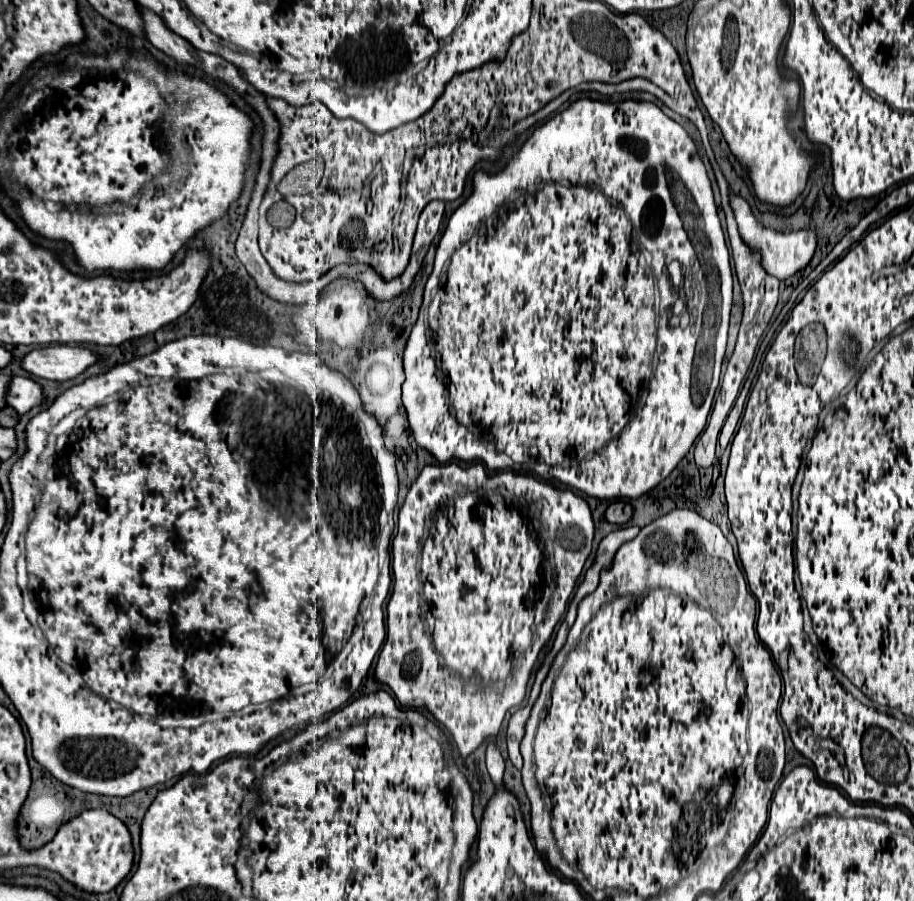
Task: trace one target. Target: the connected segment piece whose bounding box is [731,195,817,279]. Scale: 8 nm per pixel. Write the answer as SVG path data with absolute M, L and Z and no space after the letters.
M731 195L731 205L733 205L733 211L735 211L735 219L739 223L739 231L741 231L743 241L747 241L753 247L759 247L759 253L763 257L763 267L771 275L775 275L777 279L787 279L811 261L811 257L815 253L815 245L817 245L817 237L815 237L813 231L803 229L803 231L779 233L779 231L773 231L773 229L765 229L765 227L759 225L759 221L755 219L755 215L753 215L753 211L747 205L745 199L741 199L737 195Z

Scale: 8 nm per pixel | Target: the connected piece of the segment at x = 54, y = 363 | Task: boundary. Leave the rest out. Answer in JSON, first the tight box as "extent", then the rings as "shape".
{"extent":[21,345,97,381],"shape":[[[51,345],[29,351],[21,357],[21,369],[29,375],[53,381],[67,381],[93,365],[97,357],[83,347]]]}

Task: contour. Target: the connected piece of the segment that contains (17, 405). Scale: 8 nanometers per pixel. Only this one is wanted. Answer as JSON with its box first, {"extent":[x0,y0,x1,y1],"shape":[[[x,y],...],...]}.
{"extent":[7,377,43,415],"shape":[[[13,377],[7,387],[7,405],[13,407],[19,415],[43,403],[41,387],[29,377]]]}

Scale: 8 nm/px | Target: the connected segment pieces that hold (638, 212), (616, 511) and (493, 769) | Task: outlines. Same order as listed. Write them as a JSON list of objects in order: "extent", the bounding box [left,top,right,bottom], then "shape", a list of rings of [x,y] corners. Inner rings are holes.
[{"extent":[403,97,733,499],"shape":[[[583,97],[583,99],[577,99],[577,101],[573,101],[573,103],[571,103],[571,105],[569,105],[569,107],[567,107],[567,109],[565,109],[565,111],[561,111],[561,113],[557,113],[557,115],[555,115],[555,117],[551,117],[551,119],[549,119],[549,121],[547,121],[547,123],[545,123],[545,125],[541,125],[541,127],[537,127],[537,129],[535,129],[535,131],[533,131],[533,133],[531,133],[531,137],[529,137],[529,139],[527,139],[527,141],[525,141],[525,143],[523,143],[523,145],[521,145],[521,147],[519,147],[519,149],[517,149],[517,153],[513,153],[513,155],[511,155],[511,157],[509,157],[509,161],[507,161],[507,165],[505,165],[505,167],[503,167],[503,169],[501,169],[501,171],[499,171],[499,173],[487,173],[487,171],[483,171],[483,169],[481,169],[481,171],[477,171],[477,173],[475,173],[475,175],[473,175],[473,191],[471,191],[471,195],[469,195],[469,197],[467,197],[467,199],[465,199],[465,201],[463,201],[463,205],[461,205],[461,207],[459,207],[459,209],[457,209],[457,211],[455,211],[455,213],[453,213],[453,215],[451,215],[451,217],[449,217],[449,221],[447,221],[447,227],[445,227],[445,231],[443,231],[443,237],[441,237],[441,241],[439,241],[439,245],[437,245],[437,247],[436,247],[436,253],[435,253],[435,259],[434,259],[434,263],[435,263],[435,271],[431,271],[431,275],[430,275],[430,277],[429,277],[429,278],[428,278],[428,281],[427,281],[427,284],[426,284],[426,285],[425,285],[425,288],[424,288],[424,294],[423,294],[423,303],[422,303],[422,305],[421,305],[421,308],[420,308],[420,311],[419,311],[419,316],[418,316],[418,319],[417,319],[417,322],[416,322],[416,323],[415,323],[415,325],[414,325],[414,326],[413,326],[413,328],[412,328],[412,331],[411,331],[411,335],[409,335],[409,339],[407,339],[407,345],[405,345],[405,351],[403,351],[403,369],[405,369],[405,381],[403,381],[403,405],[405,405],[405,411],[407,411],[407,417],[409,417],[409,427],[411,427],[411,433],[413,433],[413,439],[415,439],[415,441],[417,441],[417,445],[419,445],[419,447],[421,447],[421,449],[425,449],[425,451],[429,451],[429,453],[431,453],[431,455],[433,455],[433,457],[435,457],[435,459],[437,459],[437,461],[439,461],[439,463],[449,463],[449,461],[463,461],[463,463],[483,463],[483,465],[485,465],[485,467],[487,467],[487,469],[489,469],[489,471],[505,471],[505,469],[511,469],[511,471],[515,471],[515,473],[529,473],[529,475],[535,475],[535,477],[541,477],[541,479],[543,479],[543,481],[553,481],[553,483],[561,483],[561,485],[565,485],[565,487],[573,487],[573,489],[577,489],[577,491],[583,491],[583,493],[585,493],[585,495],[589,495],[589,497],[597,497],[597,499],[637,499],[637,497],[641,497],[641,495],[645,495],[645,493],[647,493],[647,491],[651,491],[651,489],[653,489],[653,487],[657,487],[657,485],[659,485],[659,483],[661,483],[661,481],[663,481],[663,479],[667,479],[667,477],[669,477],[669,473],[671,473],[671,471],[673,471],[673,469],[675,469],[675,467],[677,467],[677,465],[679,465],[679,461],[681,461],[681,459],[683,459],[683,457],[685,457],[685,455],[687,455],[687,453],[689,453],[689,449],[691,449],[691,445],[693,445],[693,443],[695,443],[695,439],[697,439],[697,437],[699,437],[699,433],[701,433],[701,431],[703,431],[703,429],[705,429],[705,423],[707,423],[707,417],[709,417],[709,411],[711,411],[711,403],[713,403],[713,397],[715,397],[715,389],[717,389],[717,387],[719,387],[719,375],[721,375],[721,363],[723,363],[723,357],[725,357],[725,352],[726,352],[726,345],[727,345],[727,340],[728,340],[728,330],[729,330],[729,324],[730,324],[730,315],[731,315],[731,305],[733,305],[733,271],[731,271],[731,255],[730,255],[730,252],[729,252],[729,248],[728,248],[728,246],[727,246],[727,242],[726,242],[726,237],[725,237],[725,235],[723,235],[723,228],[722,228],[722,226],[721,226],[721,221],[720,221],[720,219],[719,219],[719,215],[718,215],[718,208],[717,208],[717,205],[716,205],[716,204],[715,204],[715,197],[714,197],[714,194],[713,194],[713,189],[711,189],[711,181],[710,181],[710,179],[709,179],[709,177],[708,177],[708,173],[707,173],[707,169],[705,169],[705,165],[703,165],[703,161],[701,161],[701,157],[699,157],[699,153],[697,153],[697,147],[695,147],[695,143],[693,143],[693,141],[691,141],[691,137],[689,137],[689,135],[687,135],[687,131],[685,131],[685,129],[683,129],[683,127],[681,127],[681,125],[679,125],[679,123],[677,123],[677,121],[673,121],[673,119],[669,119],[669,117],[667,117],[667,115],[665,115],[665,113],[663,113],[663,111],[661,111],[661,109],[659,109],[659,107],[657,107],[657,105],[655,105],[655,103],[651,103],[651,101],[637,101],[637,99],[625,99],[625,101],[601,101],[601,99],[591,99],[591,97]],[[663,165],[671,165],[671,169],[675,169],[675,173],[679,173],[679,177],[677,177],[677,175],[671,175],[671,179],[669,179],[669,189],[671,189],[671,181],[675,181],[675,179],[677,179],[677,183],[685,183],[685,185],[683,185],[683,187],[679,187],[679,189],[677,189],[677,191],[675,191],[675,193],[673,193],[673,199],[671,199],[671,193],[669,193],[669,189],[667,189],[667,177],[663,177]],[[675,205],[685,205],[685,207],[687,207],[687,205],[689,205],[689,207],[697,207],[697,213],[695,213],[695,215],[691,215],[691,221],[687,221],[687,209],[681,209],[681,213],[683,213],[683,217],[681,217],[681,213],[679,213],[679,211],[677,211],[677,207],[675,207]],[[631,225],[633,225],[633,229],[635,229],[635,239],[637,239],[637,241],[639,241],[639,243],[641,243],[641,245],[643,245],[643,247],[645,247],[645,249],[653,249],[653,237],[665,237],[665,241],[663,241],[663,243],[661,243],[661,247],[663,247],[663,253],[665,253],[665,255],[689,255],[689,267],[693,267],[693,275],[691,275],[691,279],[693,279],[693,291],[695,291],[695,301],[693,301],[693,303],[695,303],[695,313],[691,313],[691,325],[679,325],[679,323],[673,323],[673,321],[679,321],[679,317],[677,317],[677,315],[675,315],[675,313],[673,313],[673,297],[671,297],[671,287],[661,287],[661,315],[663,315],[663,321],[669,321],[669,323],[663,323],[663,327],[659,327],[659,329],[669,329],[669,330],[668,330],[668,331],[669,331],[669,334],[668,334],[668,335],[666,335],[666,337],[661,337],[661,334],[659,334],[659,333],[658,333],[658,335],[655,335],[655,333],[657,333],[657,331],[655,331],[655,309],[653,309],[653,305],[655,305],[655,299],[653,299],[653,293],[655,293],[655,279],[653,279],[653,273],[651,273],[651,269],[649,269],[649,267],[647,267],[647,265],[645,265],[645,267],[641,267],[641,255],[633,255],[633,253],[631,253],[631,251],[633,251],[633,245],[635,245],[635,241],[633,241],[633,235],[631,235]],[[705,337],[711,337],[711,345],[709,345],[709,343],[705,343]],[[655,339],[657,339],[657,348],[656,348],[656,353],[657,353],[657,355],[658,355],[658,359],[659,359],[659,363],[657,363],[657,367],[655,367],[655,369],[653,369],[653,365],[651,365],[651,363],[653,363],[653,349],[655,349]]]},{"extent":[605,501,631,525],"shape":[[[615,501],[611,503],[607,509],[605,509],[605,521],[609,523],[615,523],[615,525],[623,525],[631,519],[631,505],[629,503],[623,503],[623,501]]]},{"extent":[487,741,505,787],"shape":[[[491,741],[487,745],[487,771],[493,779],[493,783],[497,787],[501,787],[501,779],[503,779],[503,771],[505,771],[505,763],[503,763],[503,757],[499,753],[499,747]]]}]

